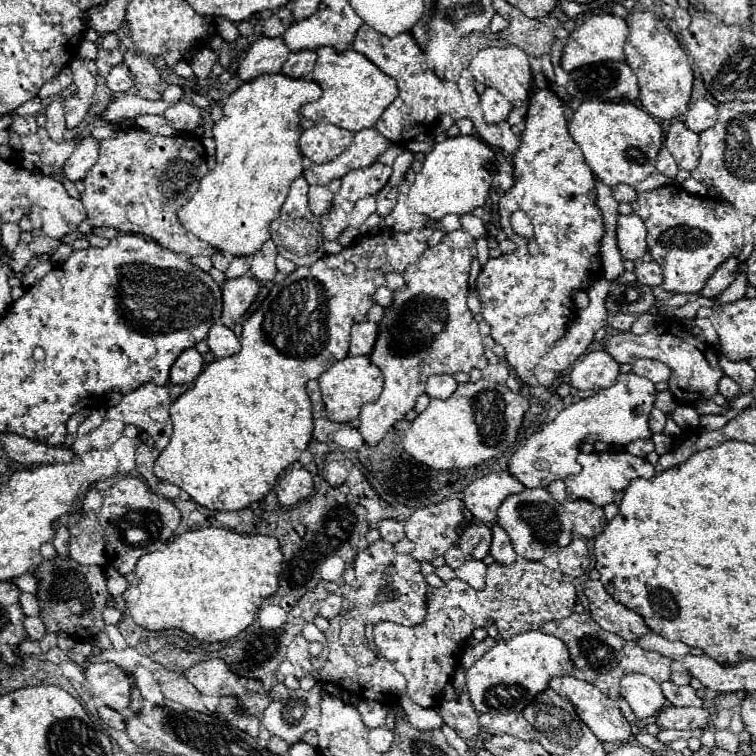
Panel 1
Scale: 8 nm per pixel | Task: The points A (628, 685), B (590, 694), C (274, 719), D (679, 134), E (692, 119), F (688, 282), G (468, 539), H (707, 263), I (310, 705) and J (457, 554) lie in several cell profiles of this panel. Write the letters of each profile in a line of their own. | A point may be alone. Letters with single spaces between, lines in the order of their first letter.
A
B
C I
D
E
F H
G J

